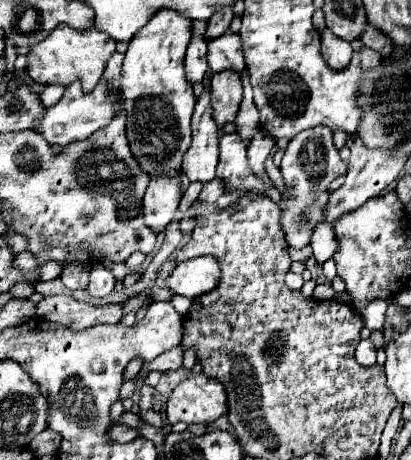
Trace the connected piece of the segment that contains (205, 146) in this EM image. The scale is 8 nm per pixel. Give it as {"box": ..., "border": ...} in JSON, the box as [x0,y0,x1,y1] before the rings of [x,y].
{"box":[183,85,218,181],"border":[[[203,85],[191,119],[191,145],[183,155],[183,171],[191,181],[211,181],[216,177],[218,162],[218,128],[211,113],[211,89]]]}

